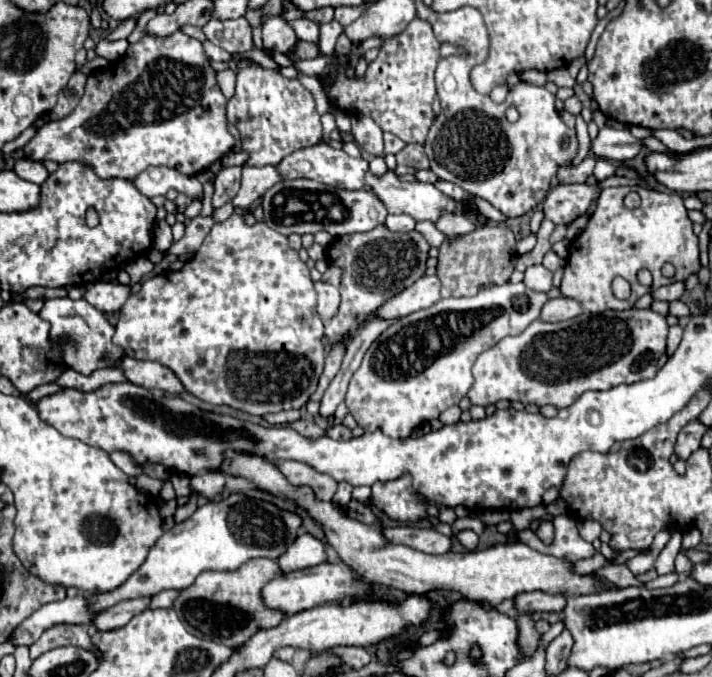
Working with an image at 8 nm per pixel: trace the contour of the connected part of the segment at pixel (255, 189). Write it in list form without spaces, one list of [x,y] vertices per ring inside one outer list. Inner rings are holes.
[[[243,166],[243,178],[241,178],[241,188],[237,196],[231,200],[233,206],[239,208],[249,208],[257,198],[261,198],[271,186],[275,186],[279,180],[279,172],[275,172],[275,166]]]

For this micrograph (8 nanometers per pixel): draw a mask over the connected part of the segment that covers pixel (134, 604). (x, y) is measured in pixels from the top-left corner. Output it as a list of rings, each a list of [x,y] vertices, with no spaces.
[[[133,598],[133,600],[123,600],[111,608],[107,608],[105,612],[101,612],[93,624],[97,630],[111,630],[111,628],[121,628],[125,626],[133,616],[137,616],[139,612],[147,610],[151,604],[151,598]]]

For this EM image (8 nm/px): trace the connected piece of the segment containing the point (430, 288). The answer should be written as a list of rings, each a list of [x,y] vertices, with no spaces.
[[[423,276],[411,288],[403,290],[399,296],[395,296],[387,304],[383,304],[383,308],[379,308],[379,312],[375,316],[387,316],[387,318],[399,316],[401,318],[401,316],[409,316],[417,310],[429,308],[441,300],[439,290],[441,290],[441,282],[437,276]]]

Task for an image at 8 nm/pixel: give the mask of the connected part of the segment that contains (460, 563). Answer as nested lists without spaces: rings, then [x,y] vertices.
[[[227,452],[227,460],[221,472],[247,478],[255,482],[259,488],[263,488],[265,492],[283,494],[285,498],[297,502],[323,526],[329,546],[339,554],[339,558],[345,564],[351,564],[355,572],[367,576],[367,580],[371,582],[385,584],[385,586],[403,590],[407,594],[425,594],[433,590],[455,590],[473,602],[499,604],[507,598],[513,598],[519,592],[533,592],[533,590],[541,590],[547,594],[563,594],[563,596],[603,592],[603,582],[595,574],[577,574],[573,562],[565,558],[555,558],[555,556],[535,552],[529,546],[519,544],[519,542],[493,546],[487,550],[465,552],[465,554],[445,552],[441,556],[425,554],[409,546],[389,544],[381,536],[379,530],[371,530],[363,522],[349,518],[347,514],[341,514],[341,510],[333,502],[315,500],[315,496],[311,496],[311,488],[295,488],[287,484],[279,468],[261,456]]]

